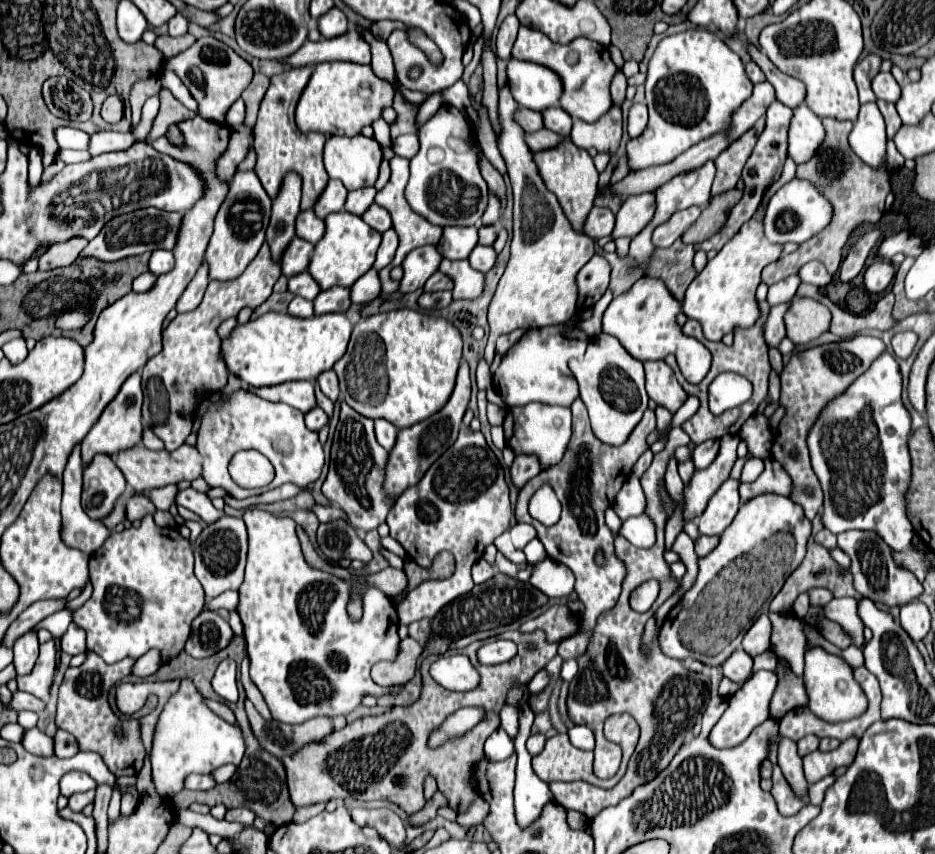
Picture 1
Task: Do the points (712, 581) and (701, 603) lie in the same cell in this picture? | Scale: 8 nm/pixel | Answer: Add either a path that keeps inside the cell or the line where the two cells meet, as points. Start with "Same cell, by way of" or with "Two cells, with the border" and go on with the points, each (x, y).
Same cell, by way of (707, 593)

